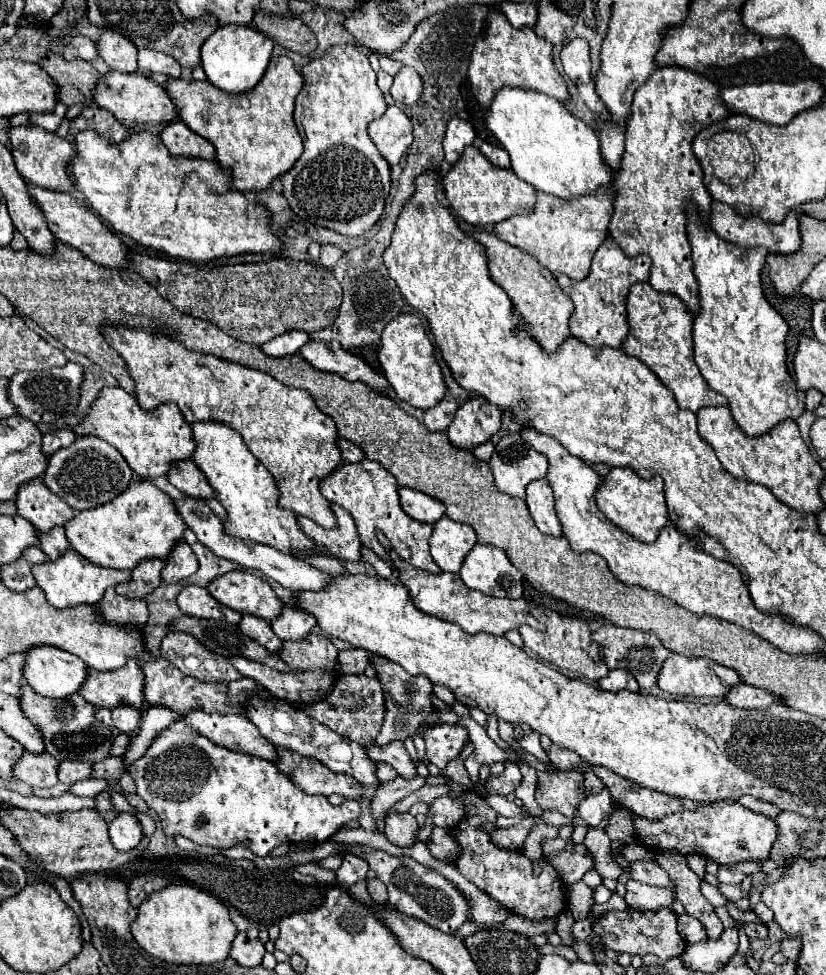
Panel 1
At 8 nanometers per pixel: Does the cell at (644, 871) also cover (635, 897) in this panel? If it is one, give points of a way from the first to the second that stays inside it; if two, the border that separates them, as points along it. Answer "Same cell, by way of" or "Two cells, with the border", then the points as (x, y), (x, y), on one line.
Two cells, with the border (630, 880), (635, 880), (636, 882), (647, 884), (648, 886), (668, 887), (670, 888), (670, 890), (675, 891)

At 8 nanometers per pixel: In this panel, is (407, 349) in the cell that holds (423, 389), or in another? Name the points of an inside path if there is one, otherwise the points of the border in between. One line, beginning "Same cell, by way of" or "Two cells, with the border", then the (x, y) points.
Same cell, by way of (423, 374)

